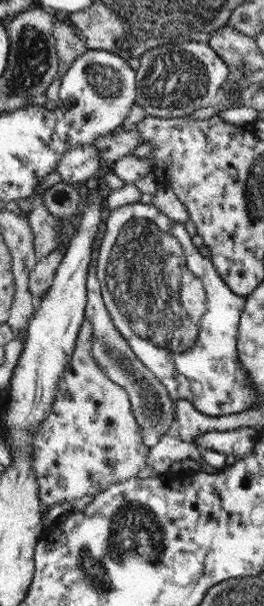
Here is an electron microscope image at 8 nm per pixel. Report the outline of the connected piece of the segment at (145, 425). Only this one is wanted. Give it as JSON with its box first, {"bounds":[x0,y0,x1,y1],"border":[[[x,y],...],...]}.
{"bounds":[85,264,175,449],"border":[[[97,264],[90,265],[89,283],[87,289],[88,307],[85,308],[85,319],[93,325],[91,352],[97,366],[103,369],[105,375],[128,391],[132,402],[133,414],[137,417],[145,444],[151,449],[159,440],[159,435],[166,434],[175,420],[175,402],[169,397],[168,390],[158,381],[158,378],[142,363],[126,338],[115,328],[111,315],[106,309],[101,286],[97,277]]]}

